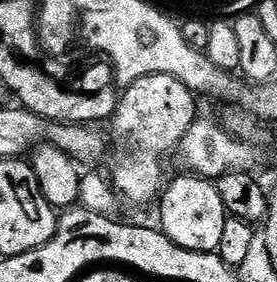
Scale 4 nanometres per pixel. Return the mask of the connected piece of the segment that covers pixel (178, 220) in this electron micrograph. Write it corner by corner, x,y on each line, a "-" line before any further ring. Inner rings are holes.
182,175
172,184
170,181
161,193
161,199
157,204
158,227
173,242
177,242
177,246
185,250
218,252
225,231
225,222
229,218
225,202
221,202
219,185
202,176

